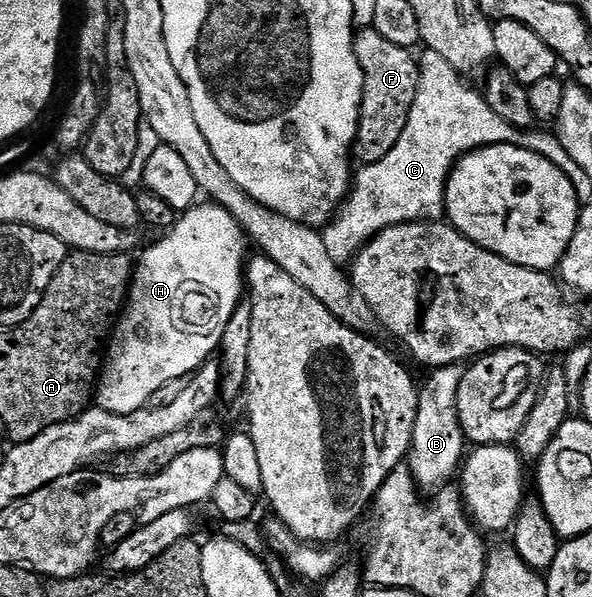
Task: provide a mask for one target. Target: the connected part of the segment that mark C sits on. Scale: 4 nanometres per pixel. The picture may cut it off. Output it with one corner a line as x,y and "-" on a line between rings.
424,50
421,55
421,62
419,63
419,92
413,101
413,109
409,113
409,121
405,125
405,133
401,133
401,141
397,141
397,145
393,145
393,149
389,149
389,153
385,153
385,157
381,157
381,161
376,163
366,164
362,168
363,172
356,174
353,179
353,186
341,208
336,214
335,218
322,228
321,234
325,241
325,247
329,249
329,257
333,257
335,263
340,265
347,265
354,260
355,256
359,254
362,247
367,246
375,236
380,235
385,229
396,227
399,223
414,223
416,221
435,221
444,214
445,200
447,198
447,181
451,177
451,172
455,170
455,164
463,158
464,155
470,155
472,151
479,150
480,147
493,147
496,143
514,143
520,142
519,135
521,135
520,128
514,127
505,121
505,117
497,117
497,113
493,113
491,106
487,104
486,98
482,94
479,95
473,88
467,87
467,83
462,74
453,69
453,65
449,65
449,61
445,61
445,57
441,57
441,53
436,51

